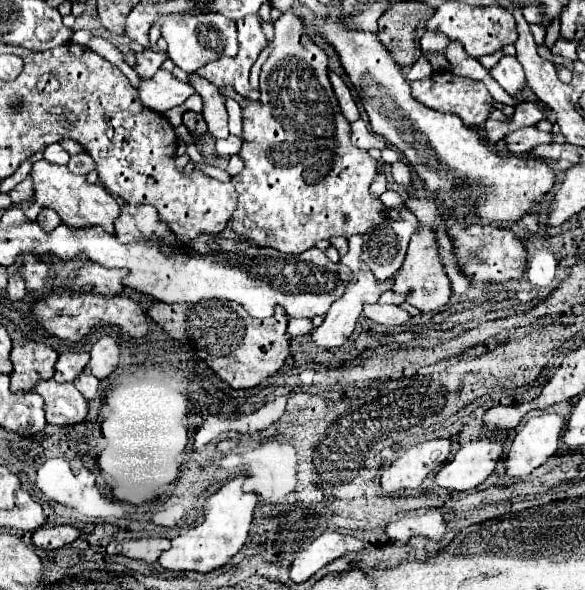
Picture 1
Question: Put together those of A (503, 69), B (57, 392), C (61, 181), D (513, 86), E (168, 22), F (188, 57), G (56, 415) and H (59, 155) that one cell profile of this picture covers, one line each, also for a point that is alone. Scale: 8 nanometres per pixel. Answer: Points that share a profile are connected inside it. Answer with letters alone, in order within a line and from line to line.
A D
B G
C
E F
H

